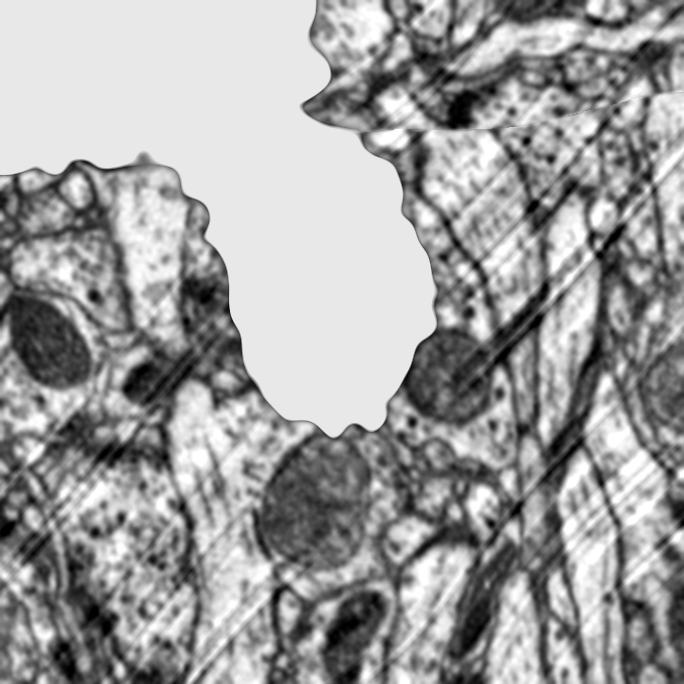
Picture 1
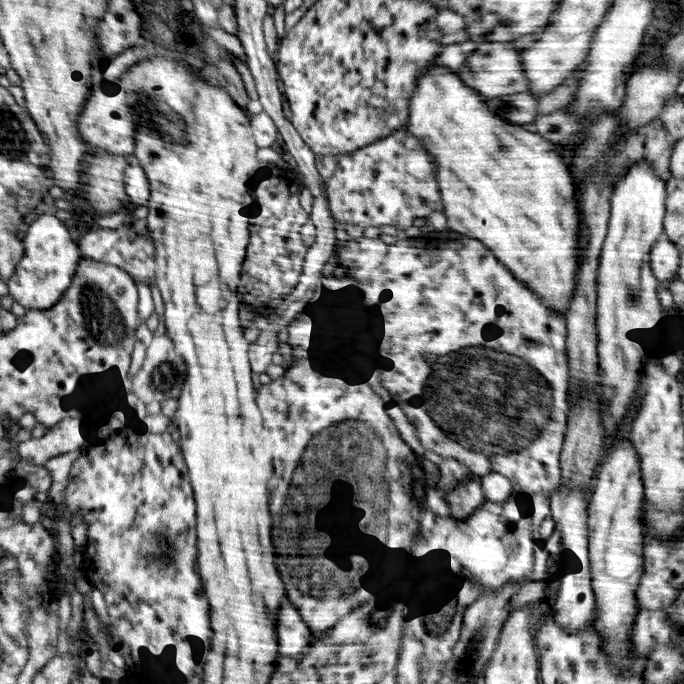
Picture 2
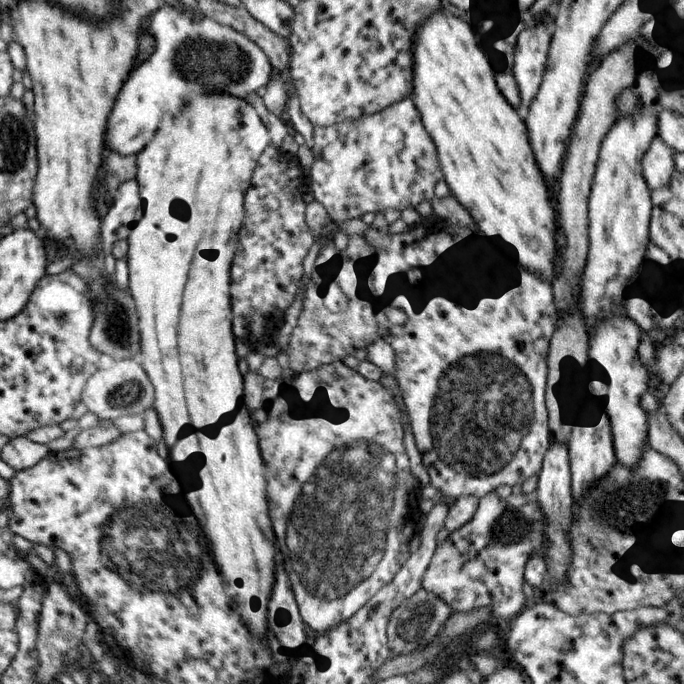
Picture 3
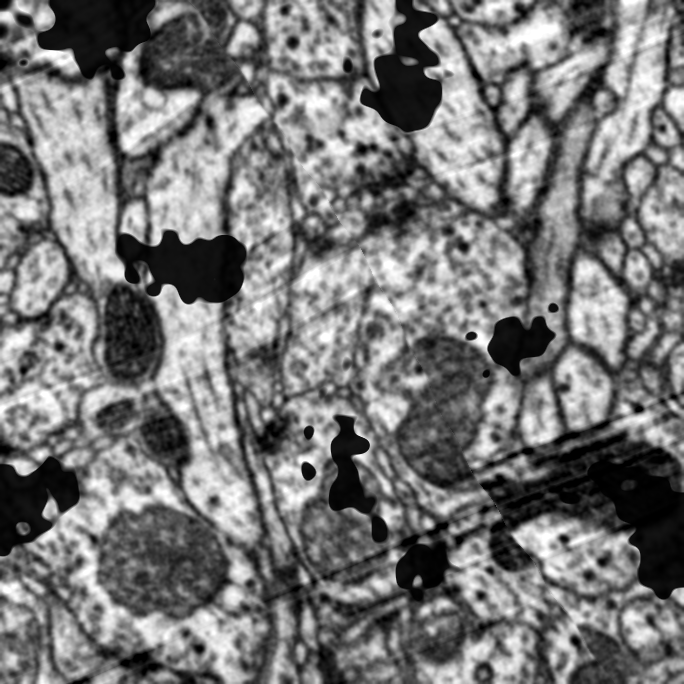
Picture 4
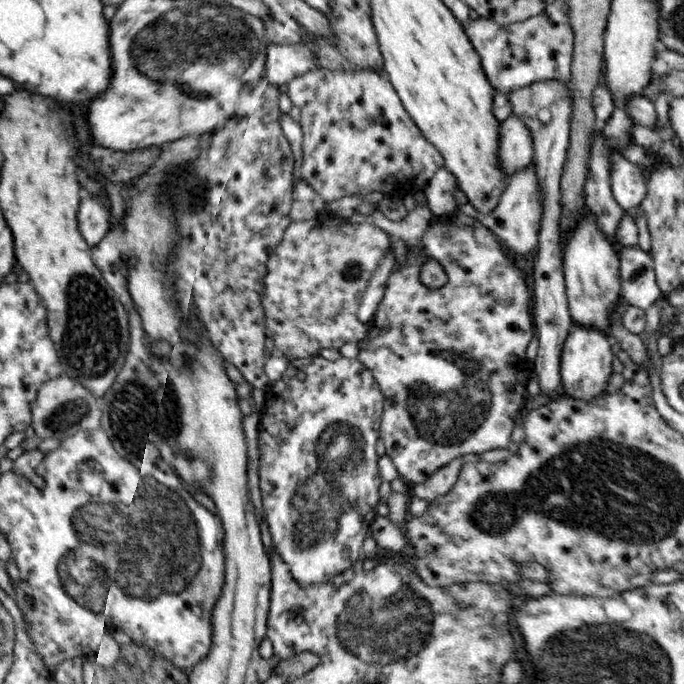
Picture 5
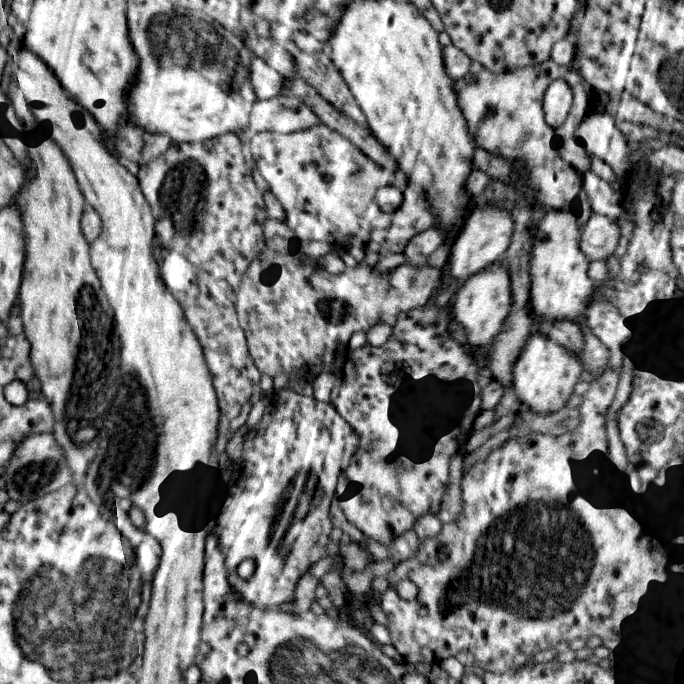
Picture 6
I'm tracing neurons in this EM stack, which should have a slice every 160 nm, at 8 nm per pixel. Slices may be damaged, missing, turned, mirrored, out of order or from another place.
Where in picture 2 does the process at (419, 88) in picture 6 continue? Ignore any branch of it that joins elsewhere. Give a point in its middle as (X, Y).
(501, 189)

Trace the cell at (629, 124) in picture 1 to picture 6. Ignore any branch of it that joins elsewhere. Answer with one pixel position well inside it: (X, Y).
(599, 236)

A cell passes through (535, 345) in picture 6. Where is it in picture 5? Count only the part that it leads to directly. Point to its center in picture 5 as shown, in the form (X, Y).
(587, 360)

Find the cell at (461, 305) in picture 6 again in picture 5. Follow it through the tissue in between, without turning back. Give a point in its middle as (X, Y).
(517, 222)

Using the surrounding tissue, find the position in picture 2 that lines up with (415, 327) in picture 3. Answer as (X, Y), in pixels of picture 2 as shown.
(406, 322)

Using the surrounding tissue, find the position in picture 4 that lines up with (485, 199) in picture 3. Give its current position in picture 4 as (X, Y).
(468, 188)

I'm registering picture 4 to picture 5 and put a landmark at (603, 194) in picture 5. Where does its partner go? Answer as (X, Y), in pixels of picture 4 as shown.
(594, 184)

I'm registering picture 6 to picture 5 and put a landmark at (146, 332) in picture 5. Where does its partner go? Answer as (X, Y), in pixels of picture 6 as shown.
(146, 340)

